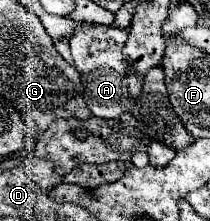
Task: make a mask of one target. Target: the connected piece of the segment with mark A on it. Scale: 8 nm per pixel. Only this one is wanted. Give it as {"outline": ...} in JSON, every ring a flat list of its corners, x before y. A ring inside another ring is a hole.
{"outline":[[79,24,75,36,71,38,73,66,83,78,85,102,89,110,99,118,119,118,123,112,129,112,143,86,143,82,137,80,137,74,123,64,121,50,125,38,127,32,121,28,97,26,97,24]]}

